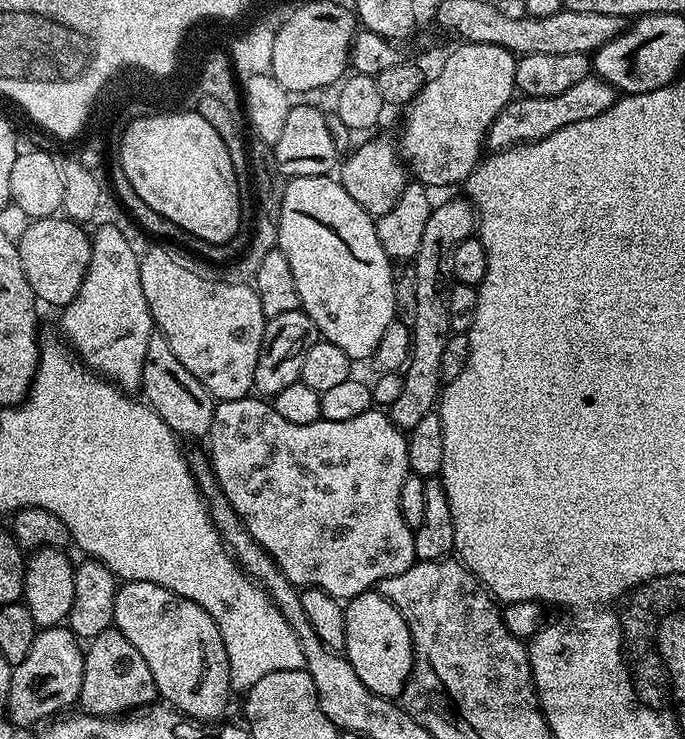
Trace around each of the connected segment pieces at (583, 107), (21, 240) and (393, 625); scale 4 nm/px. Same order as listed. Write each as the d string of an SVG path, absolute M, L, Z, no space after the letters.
M589 74L586 78L582 78L582 82L570 86L570 90L550 98L521 95L519 98L513 98L504 107L502 114L494 118L488 131L487 147L492 152L501 152L502 149L512 148L516 144L532 144L536 140L554 134L554 130L562 126L586 122L586 118L598 118L598 114L610 110L610 106L614 106L617 99L616 87L595 74Z
M57 214L28 222L24 233L18 236L16 249L22 258L22 270L26 270L26 282L30 282L30 290L34 290L41 305L63 306L76 298L86 278L92 253L89 233L80 228L83 227L77 221Z
M379 591L363 592L344 604L346 642L343 655L347 656L354 674L362 678L362 686L376 696L400 698L408 675L412 673L412 639L410 630L395 608Z

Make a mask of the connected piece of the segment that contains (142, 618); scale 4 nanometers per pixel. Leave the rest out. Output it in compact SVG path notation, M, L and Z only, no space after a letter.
M130 580L117 587L114 626L128 639L130 646L134 646L134 650L146 658L146 666L150 666L150 674L154 674L154 686L159 699L165 705L201 722L221 719L219 716L228 708L228 692L233 691L230 662L214 618L210 618L210 614L206 614L198 602L190 602L190 598L182 598L154 582Z

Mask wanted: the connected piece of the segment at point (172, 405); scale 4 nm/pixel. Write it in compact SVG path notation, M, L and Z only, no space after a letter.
M153 334L150 343L146 345L146 362L142 366L142 382L140 383L143 399L148 407L153 408L156 413L166 422L166 426L177 437L200 436L207 437L212 425L212 415L216 412L216 404L212 395L174 358L174 350L170 350L170 342L159 334Z

